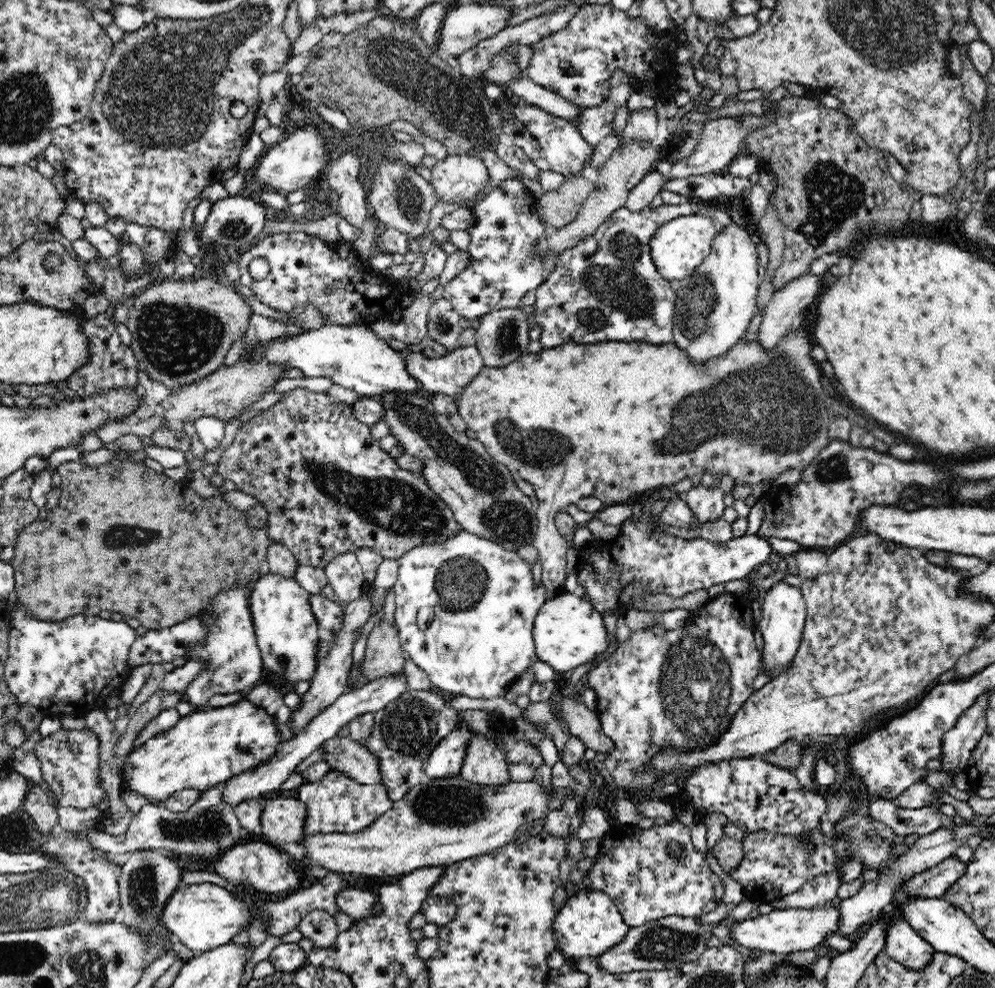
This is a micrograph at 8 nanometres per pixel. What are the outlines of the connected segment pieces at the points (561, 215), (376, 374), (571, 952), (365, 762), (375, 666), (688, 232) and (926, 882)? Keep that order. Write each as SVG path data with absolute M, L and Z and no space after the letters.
M580 175L567 176L556 191L545 193L536 208L548 230L570 224L578 216L582 204L595 185Z
M330 325L319 329L308 329L296 336L284 336L270 340L266 344L252 344L244 350L240 361L246 358L256 361L278 362L298 368L307 377L331 378L334 383L354 390L360 398L380 398L382 394L393 392L412 392L418 384L406 369L406 357L402 351L391 348L380 339L368 325Z
M575 888L568 894L568 900L554 916L554 936L557 948L566 957L576 960L597 958L624 940L630 925L624 922L618 907L610 897L600 891L580 891Z
M334 736L321 748L326 751L325 761L333 770L360 784L382 784L378 760L362 742L349 736Z
M380 617L370 632L362 666L366 683L403 673L404 658L396 624L395 628L391 628L390 624Z
M692 214L672 218L664 226L656 230L656 234L650 238L650 252L658 273L666 280L673 281L688 278L695 274L711 249L712 241L717 235L711 215Z
M955 854L950 855L908 881L906 901L917 901L918 898L944 898L965 872L966 864L960 862Z

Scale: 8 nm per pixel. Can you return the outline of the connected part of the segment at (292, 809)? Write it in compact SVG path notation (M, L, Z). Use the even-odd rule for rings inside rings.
M277 797L274 799L268 799L266 801L263 800L262 805L264 807L264 810L262 810L262 816L260 816L260 825L262 826L261 834L266 836L267 842L270 845L273 845L274 847L277 847L280 849L282 846L284 846L284 844L290 844L290 842L294 842L294 844L298 844L298 843L302 842L302 838L305 838L306 835L310 835L310 834L305 834L306 820L308 820L308 805L306 805L305 802L302 802L301 800L298 800L297 798L295 799L293 797L288 797L288 798Z

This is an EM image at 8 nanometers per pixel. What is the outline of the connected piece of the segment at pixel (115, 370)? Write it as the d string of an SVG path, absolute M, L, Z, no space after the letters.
M105 313L95 317L86 318L81 321L82 331L90 340L90 359L88 364L82 366L70 378L66 378L66 384L74 394L80 397L89 397L90 394L101 394L99 390L111 389L112 387L131 387L138 382L138 371L140 364L135 357L131 347L120 341L116 331L116 324L109 324L106 321Z

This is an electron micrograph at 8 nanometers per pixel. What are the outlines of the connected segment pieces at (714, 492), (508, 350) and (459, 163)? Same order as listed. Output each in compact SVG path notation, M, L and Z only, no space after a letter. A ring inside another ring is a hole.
M694 484L686 493L685 501L693 512L697 527L702 528L706 522L714 522L724 514L724 493L718 486L704 487Z
M506 307L502 310L494 310L480 319L480 325L475 330L475 346L479 350L487 368L504 369L528 353L528 344L532 339L533 325L531 316L520 307Z
M448 155L431 170L432 182L429 183L436 191L438 202L476 202L476 196L488 184L488 168L476 155Z

